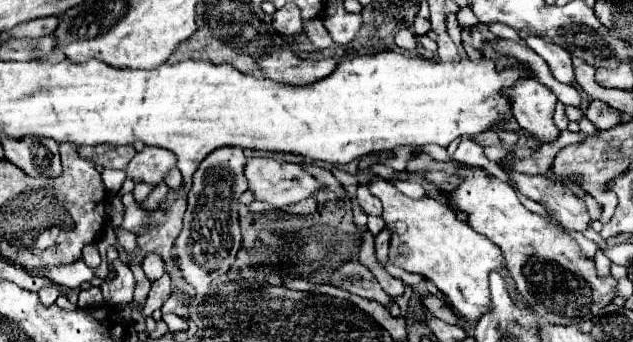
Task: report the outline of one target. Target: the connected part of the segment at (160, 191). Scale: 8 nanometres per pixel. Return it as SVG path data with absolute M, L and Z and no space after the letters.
M158 184L158 186L154 186L152 194L140 206L146 208L146 210L158 210L158 208L162 208L162 202L164 202L166 194L168 194L168 186L166 184Z

